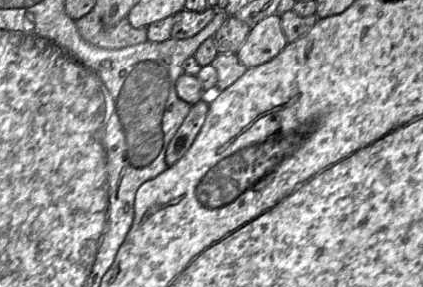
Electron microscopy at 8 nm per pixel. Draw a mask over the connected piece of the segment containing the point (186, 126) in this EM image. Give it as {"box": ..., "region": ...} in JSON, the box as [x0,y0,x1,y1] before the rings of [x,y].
{"box":[165,97,208,167],"region":[[[208,97],[191,107],[167,147],[165,162],[168,167],[178,163],[188,152],[205,122],[208,110]]]}

